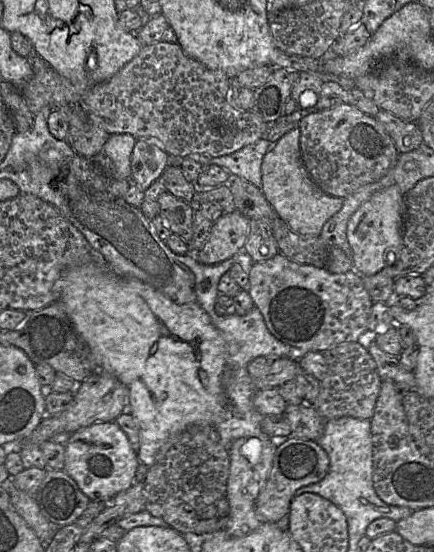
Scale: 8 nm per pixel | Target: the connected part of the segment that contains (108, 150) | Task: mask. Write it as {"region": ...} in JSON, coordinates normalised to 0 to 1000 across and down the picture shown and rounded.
{"region":[[[302,243],[253,245],[235,266],[235,279],[249,284],[260,299],[260,326],[302,321],[302,279],[316,252]]]}

